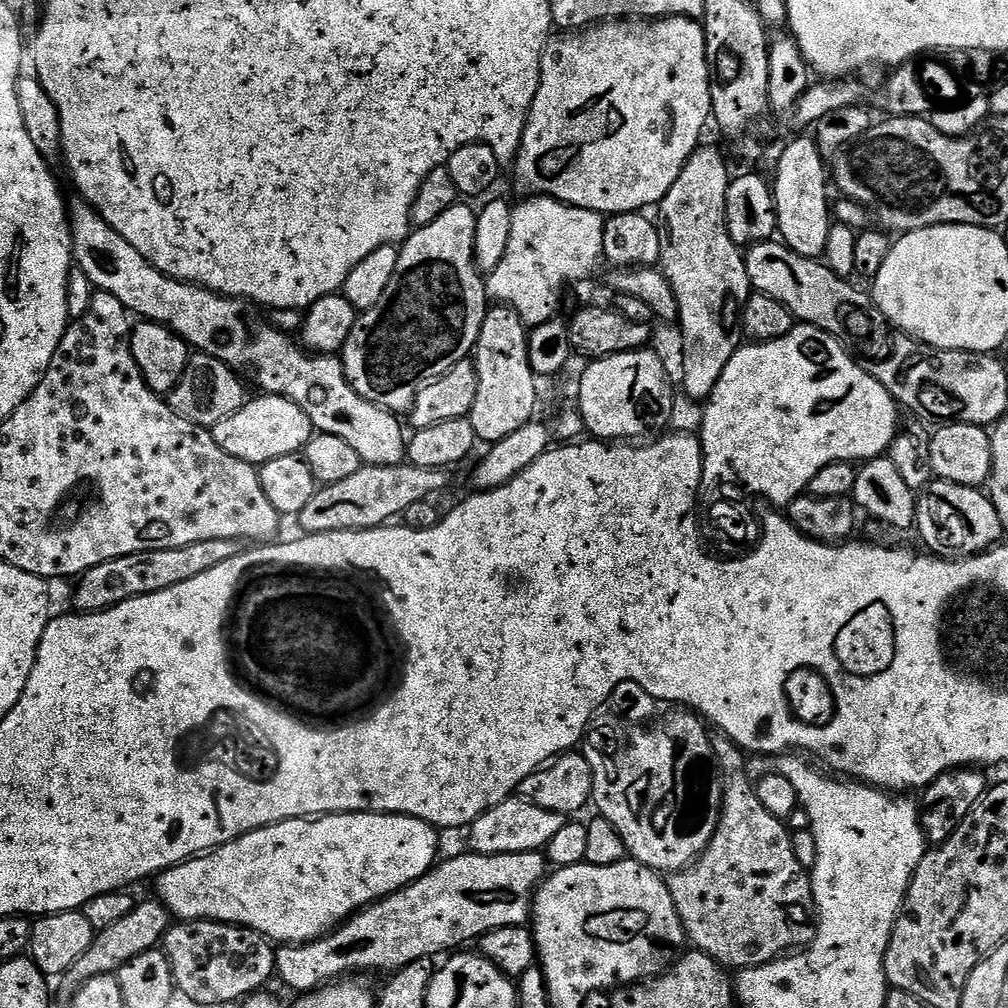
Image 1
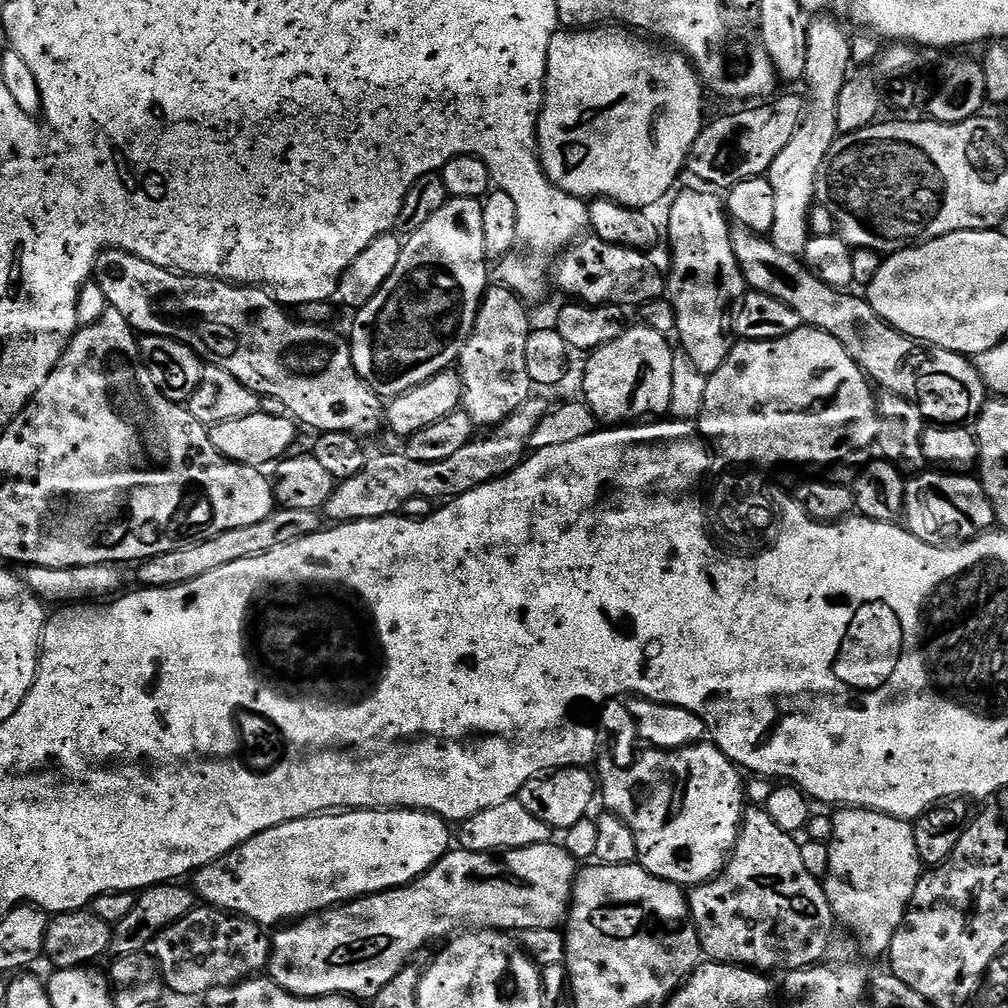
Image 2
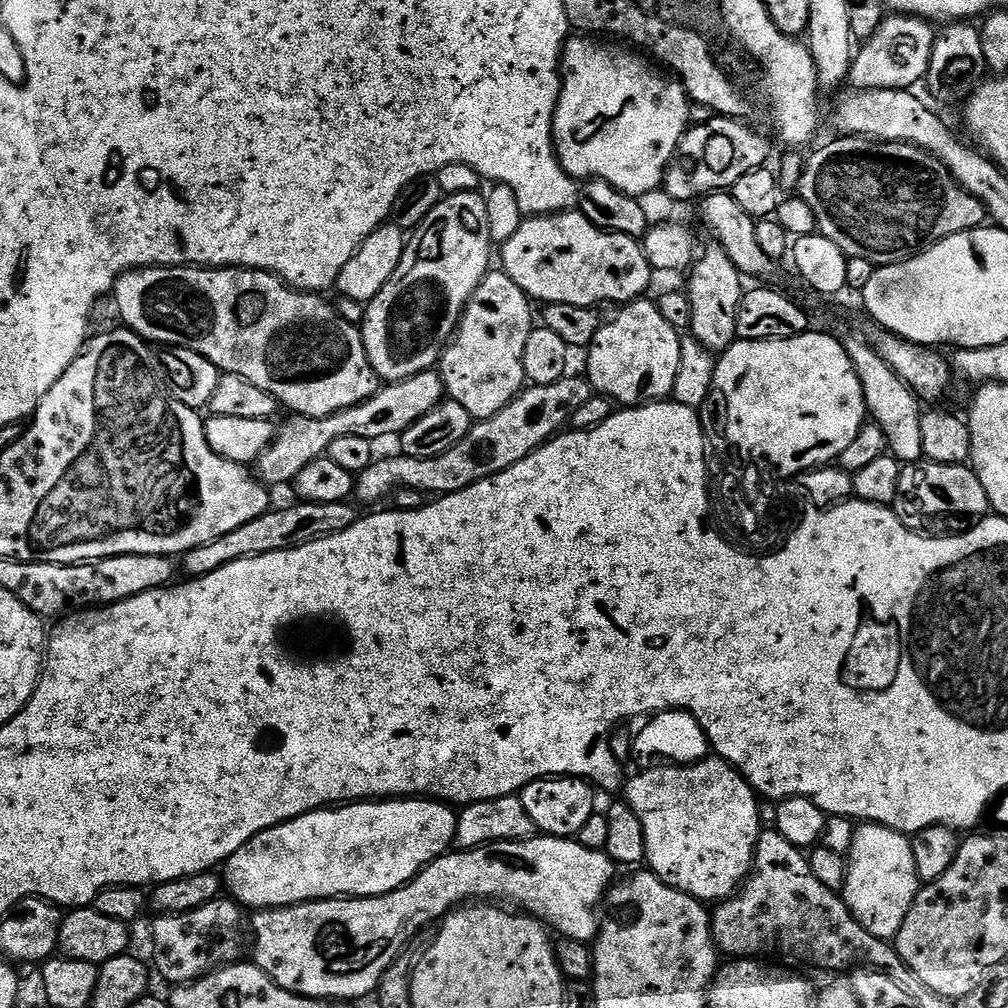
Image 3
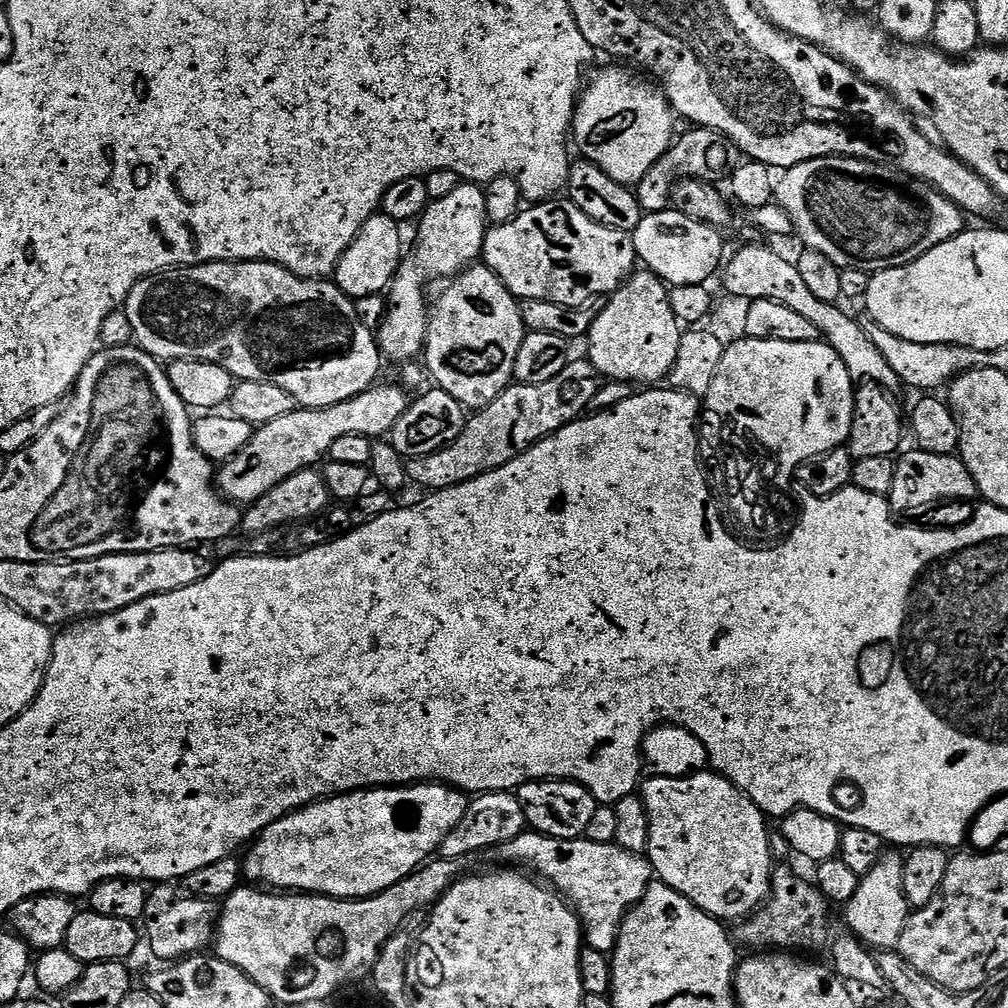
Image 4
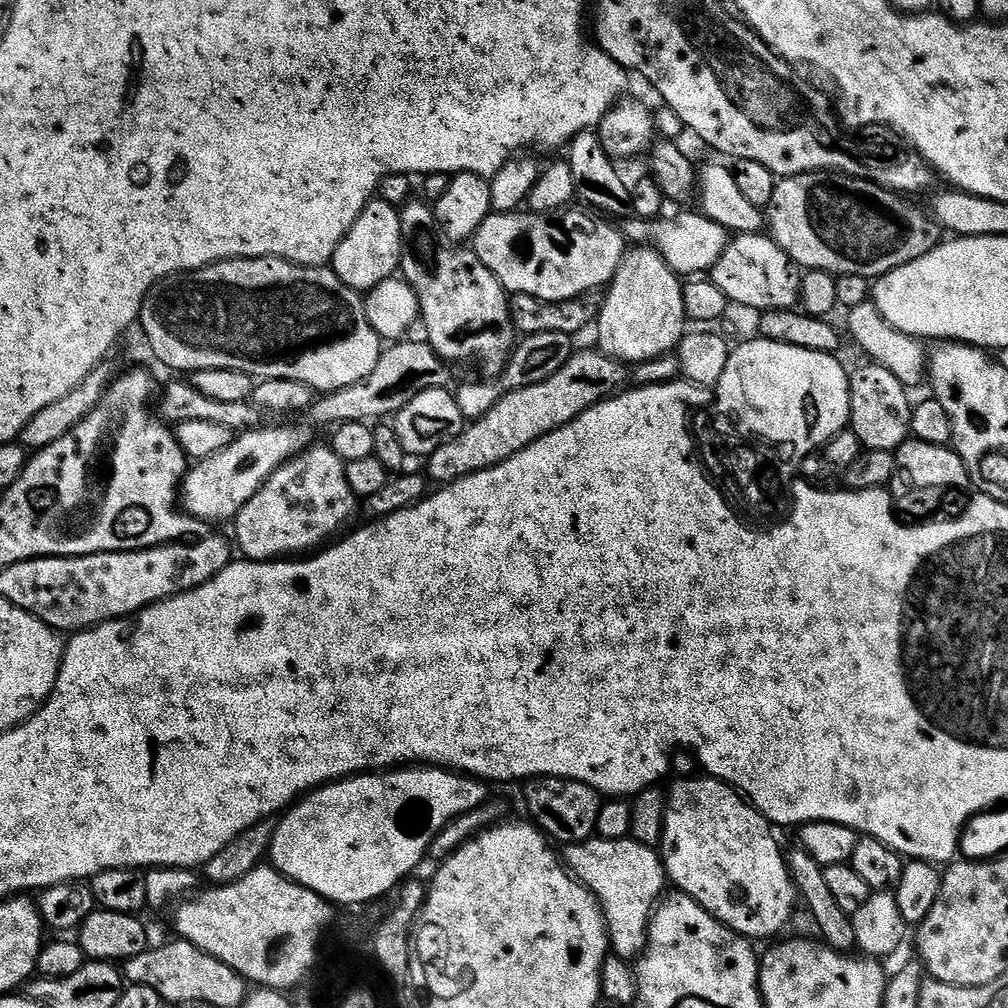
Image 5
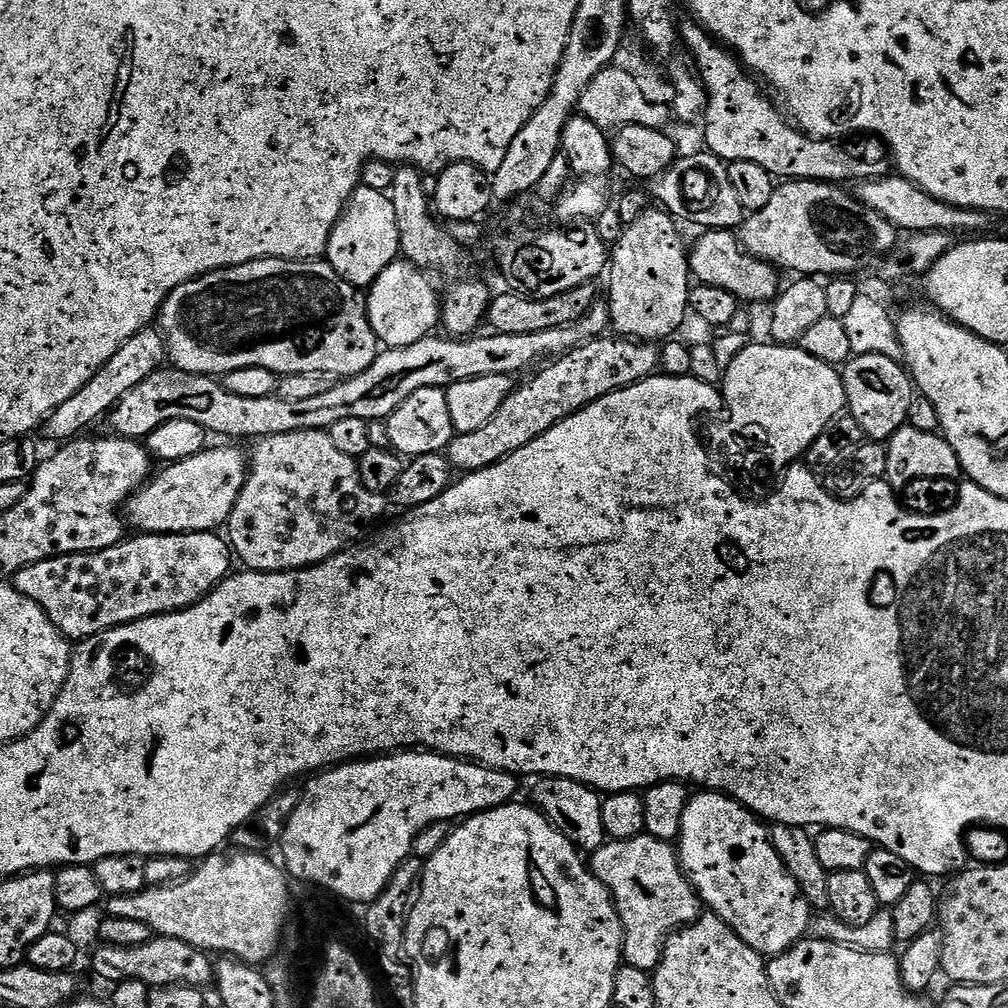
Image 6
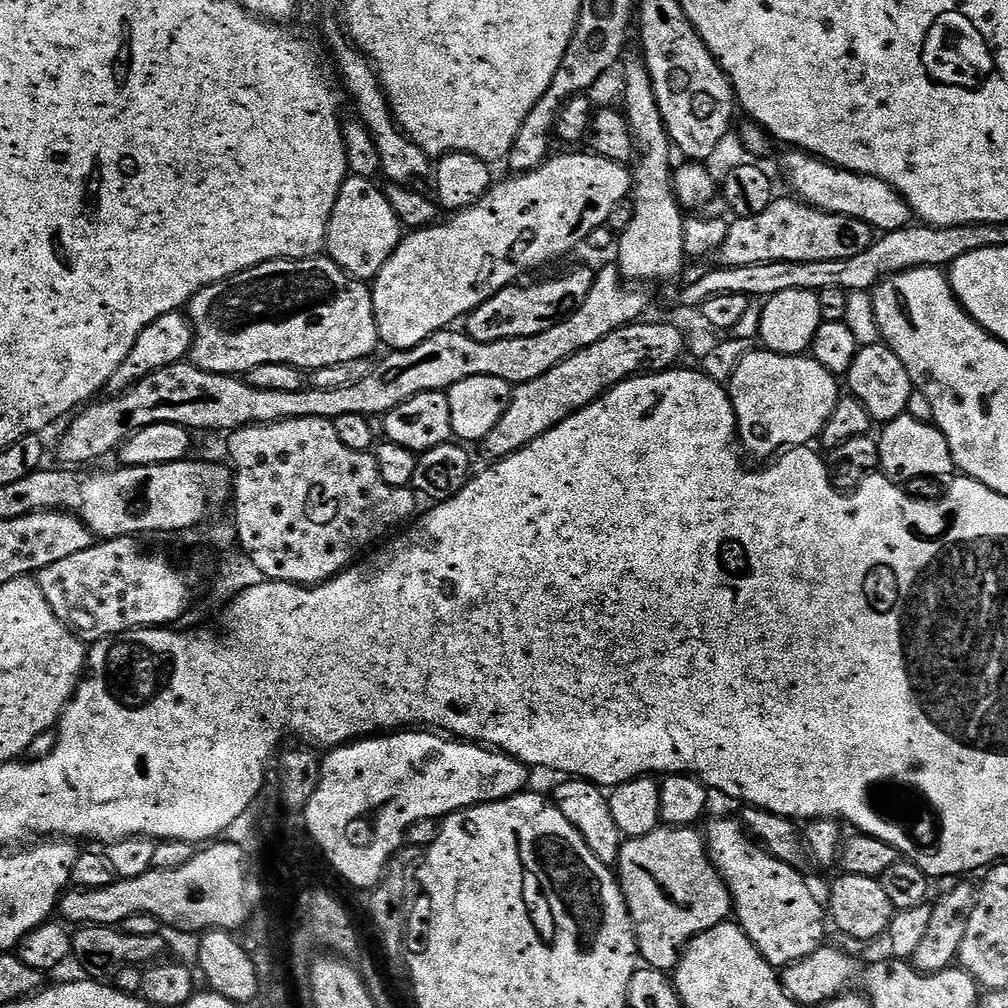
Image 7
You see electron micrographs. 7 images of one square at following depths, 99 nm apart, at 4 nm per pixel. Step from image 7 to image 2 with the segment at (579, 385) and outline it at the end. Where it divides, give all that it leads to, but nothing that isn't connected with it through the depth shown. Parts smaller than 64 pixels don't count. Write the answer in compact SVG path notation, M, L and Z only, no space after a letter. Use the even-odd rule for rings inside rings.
M529 398L522 402L522 406L518 406L518 410L514 410L510 418L495 425L489 431L492 432L489 436L477 435L469 444L462 446L462 450L456 451L442 462L414 462L414 458L407 454L400 453L399 456L396 452L388 452L385 456L373 455L364 469L354 474L354 478L346 478L337 483L334 494L330 494L330 498L324 503L323 515L336 524L394 516L410 498L444 502L488 484L498 476L513 472L520 461L525 459L530 438L542 418L546 418L548 411L550 408L547 403Z

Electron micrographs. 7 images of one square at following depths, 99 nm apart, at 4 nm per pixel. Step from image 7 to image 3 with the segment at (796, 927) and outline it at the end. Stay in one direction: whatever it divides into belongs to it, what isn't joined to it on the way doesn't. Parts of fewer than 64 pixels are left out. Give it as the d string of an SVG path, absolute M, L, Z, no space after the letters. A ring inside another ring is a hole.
M705 758L702 759L695 764L677 764L675 766L662 766L666 768L652 768L649 772L644 772L641 776L636 776L633 778L629 784L626 784L626 792L628 788L628 796L626 796L626 803L632 807L634 810L634 814L638 814L638 822L642 822L642 834L646 836L646 864L651 871L655 872L657 878L662 881L663 884L668 884L674 890L678 890L679 892L686 893L687 896L691 896L692 899L698 900L701 902L709 902L708 900L712 900L711 902L719 902L722 900L727 900L729 897L733 895L739 889L740 885L744 883L748 878L748 873L753 871L754 861L756 858L756 846L760 841L760 834L762 831L762 825L760 825L760 804L761 801L758 799L758 793L755 788L752 787L751 784L748 783L747 780L744 779L743 776L740 775L739 772L736 771L735 768L732 767L731 764L727 764L724 760L719 758Z

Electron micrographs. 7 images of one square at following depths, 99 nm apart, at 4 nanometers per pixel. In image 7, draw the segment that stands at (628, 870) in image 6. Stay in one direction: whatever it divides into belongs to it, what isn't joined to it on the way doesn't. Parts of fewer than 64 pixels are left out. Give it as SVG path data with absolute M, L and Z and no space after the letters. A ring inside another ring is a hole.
M661 826L645 836L625 839L614 871L636 927L638 956L649 968L671 973L695 936L733 915L732 896L708 855L706 836L695 827Z

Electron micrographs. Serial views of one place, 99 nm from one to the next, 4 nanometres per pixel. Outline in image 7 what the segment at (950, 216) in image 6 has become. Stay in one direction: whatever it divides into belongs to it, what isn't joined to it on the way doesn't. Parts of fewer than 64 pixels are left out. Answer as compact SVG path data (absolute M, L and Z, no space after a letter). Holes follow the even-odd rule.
M788 150L785 152L788 153L781 158L780 168L784 171L784 176L788 179L789 186L797 192L793 193L803 203L810 205L811 208L817 208L830 214L849 216L858 222L866 222L869 228L880 234L902 230L913 223L912 207L904 201L903 196L899 196L886 182L882 182L873 176L863 176L857 172L848 172L844 168L837 168L836 165L829 164L828 161L822 160L818 156L813 156L811 152L803 150Z

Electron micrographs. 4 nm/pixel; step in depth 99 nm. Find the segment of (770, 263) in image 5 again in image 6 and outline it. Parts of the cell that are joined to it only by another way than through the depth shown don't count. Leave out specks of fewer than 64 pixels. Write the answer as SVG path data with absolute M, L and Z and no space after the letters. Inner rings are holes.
M708 230L705 231L702 236L704 237L702 237L696 245L691 245L690 255L688 257L690 276L696 284L718 286L718 290L726 290L730 294L734 294L737 300L747 302L749 305L772 302L780 295L782 283L780 284L779 274L781 275L781 273L777 271L773 265L769 264L768 261L759 260L756 256L752 256L748 253L743 244L740 243L735 231Z

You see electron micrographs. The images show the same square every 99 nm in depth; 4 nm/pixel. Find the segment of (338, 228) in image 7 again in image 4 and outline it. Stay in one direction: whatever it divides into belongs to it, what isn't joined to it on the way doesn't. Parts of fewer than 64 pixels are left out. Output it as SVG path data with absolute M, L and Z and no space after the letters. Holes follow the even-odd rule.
M383 214L371 216L366 226L358 230L354 242L350 242L350 246L342 254L334 273L334 283L351 296L353 301L387 293L406 252L400 228L401 225L394 218Z

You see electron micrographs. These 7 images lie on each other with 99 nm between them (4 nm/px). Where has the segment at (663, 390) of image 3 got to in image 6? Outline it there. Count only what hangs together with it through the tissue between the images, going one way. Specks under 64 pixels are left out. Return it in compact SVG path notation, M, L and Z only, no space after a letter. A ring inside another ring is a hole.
M648 206L633 224L627 225L616 243L610 248L610 271L608 276L608 297L606 303L612 319L611 327L617 328L621 337L637 342L663 342L672 338L682 323L682 318L690 310L689 249L684 248L680 237L681 225L667 211L656 206Z

